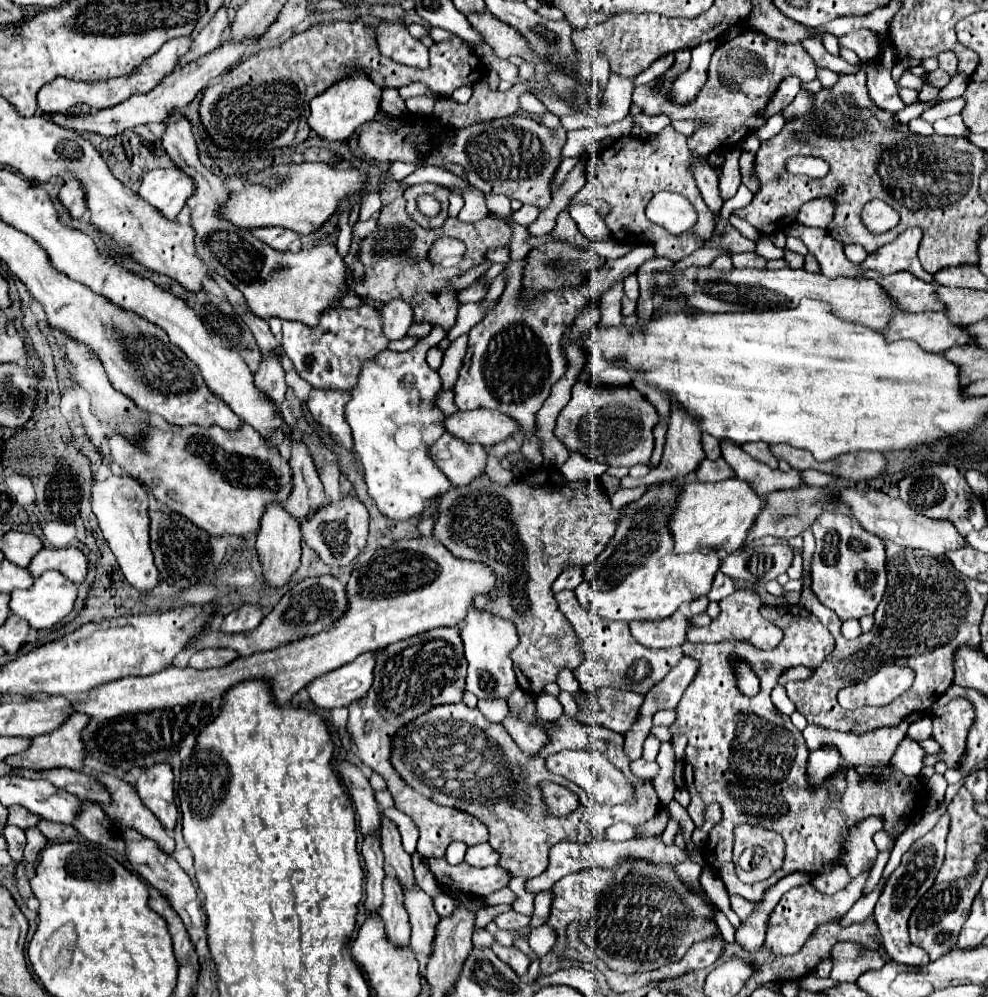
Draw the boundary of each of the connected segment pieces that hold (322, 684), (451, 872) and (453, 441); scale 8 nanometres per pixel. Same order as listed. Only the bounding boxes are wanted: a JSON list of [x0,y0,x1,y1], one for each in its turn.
[[305,651,379,709],[429,857,509,897],[431,433,487,487]]

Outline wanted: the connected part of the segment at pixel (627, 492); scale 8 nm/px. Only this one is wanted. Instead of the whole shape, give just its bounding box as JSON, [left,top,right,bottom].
[609,487,647,509]

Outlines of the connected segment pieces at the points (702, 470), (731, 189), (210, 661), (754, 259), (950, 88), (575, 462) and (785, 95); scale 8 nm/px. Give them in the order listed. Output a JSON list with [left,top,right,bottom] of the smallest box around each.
[[695,457,733,481],[719,145,741,201],[189,649,237,669],[731,253,767,269],[939,73,967,101],[559,453,607,481],[765,77,801,117]]

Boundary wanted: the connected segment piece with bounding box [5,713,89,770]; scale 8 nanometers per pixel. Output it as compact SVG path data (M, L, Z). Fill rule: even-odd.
M83 713L71 715L59 731L51 731L51 735L37 735L31 739L31 747L19 755L11 755L5 759L9 767L25 767L25 769L53 769L53 767L69 767L81 769L81 761L85 757L81 743L81 729L87 725L89 717Z

